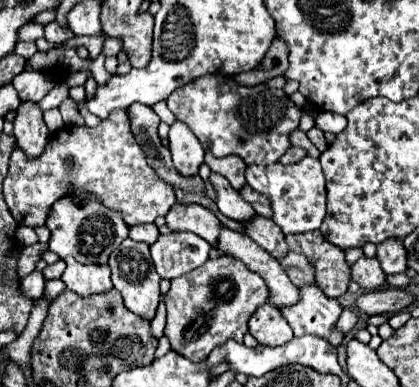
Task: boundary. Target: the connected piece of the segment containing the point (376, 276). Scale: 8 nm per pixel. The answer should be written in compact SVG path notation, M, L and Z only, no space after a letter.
M363 256L351 268L353 268L351 270L353 282L357 282L361 288L375 290L375 288L379 288L385 282L385 272L381 270L381 264L379 264L377 258Z

